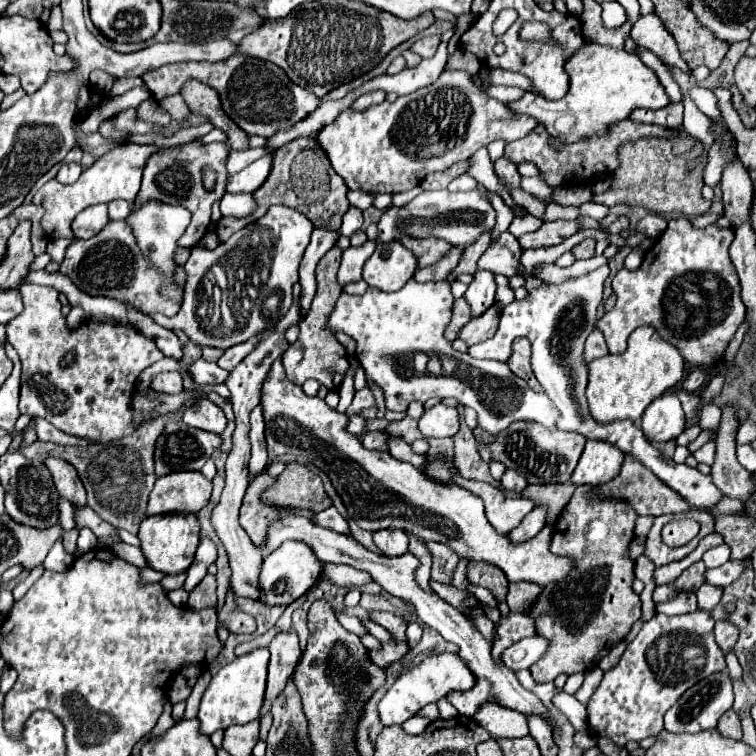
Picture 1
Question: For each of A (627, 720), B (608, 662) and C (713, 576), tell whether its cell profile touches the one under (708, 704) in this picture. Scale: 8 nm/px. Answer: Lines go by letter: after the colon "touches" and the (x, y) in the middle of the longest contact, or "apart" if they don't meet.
A: touches (684, 692)
B: apart
C: apart

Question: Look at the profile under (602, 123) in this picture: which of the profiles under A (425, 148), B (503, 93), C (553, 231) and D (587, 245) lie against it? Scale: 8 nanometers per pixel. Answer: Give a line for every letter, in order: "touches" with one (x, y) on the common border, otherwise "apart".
A: touches (522, 113)
B: touches (517, 99)
C: apart
D: apart

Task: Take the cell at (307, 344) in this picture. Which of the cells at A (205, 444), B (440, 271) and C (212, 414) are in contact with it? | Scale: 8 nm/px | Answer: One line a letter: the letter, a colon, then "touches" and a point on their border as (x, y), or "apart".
A: apart
B: apart
C: apart

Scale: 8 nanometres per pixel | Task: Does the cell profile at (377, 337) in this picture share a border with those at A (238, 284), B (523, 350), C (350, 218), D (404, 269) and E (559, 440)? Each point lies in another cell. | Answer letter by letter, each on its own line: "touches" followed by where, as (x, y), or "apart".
A: apart
B: touches (523, 379)
C: apart
D: touches (389, 291)
E: touches (526, 419)

